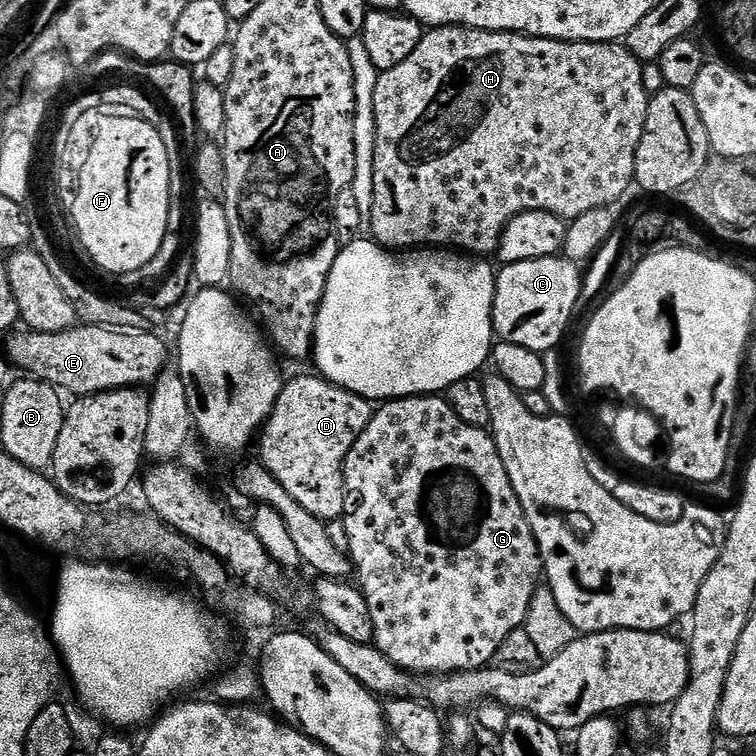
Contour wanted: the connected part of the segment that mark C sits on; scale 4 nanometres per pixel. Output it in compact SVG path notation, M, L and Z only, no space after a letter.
M547 256L530 262L503 265L496 272L492 299L492 330L503 343L526 346L541 354L559 349L560 339L572 320L576 303L581 303L581 269L571 260Z

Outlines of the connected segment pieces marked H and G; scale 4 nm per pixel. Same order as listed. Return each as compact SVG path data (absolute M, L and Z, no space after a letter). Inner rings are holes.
M457 26L457 27L454 27L454 28L434 28L434 29L431 29L431 30L428 30L428 31L425 31L425 33L424 33L424 37L423 37L423 38L422 38L422 42L418 42L418 50L414 50L414 54L410 54L410 58L406 58L406 62L402 62L402 63L401 63L401 64L400 64L400 65L398 65L398 66L394 66L394 70L386 70L386 71L385 71L385 72L381 72L381 73L380 73L380 77L379 77L379 78L378 78L378 86L374 86L374 122L375 122L375 123L376 123L376 137L375 137L375 138L374 138L374 202L373 202L373 203L372 203L372 214L371 214L371 217L370 217L370 228L371 228L371 224L372 224L372 232L370 232L370 236L371 236L371 239L373 239L373 240L375 240L375 241L376 241L376 243L377 243L377 244L379 244L379 245L380 245L380 247L381 247L381 248L387 248L387 249L389 249L389 250L420 250L420 249L423 249L423 248L424 248L424 247L425 247L425 246L435 246L435 247L437 247L437 248L443 248L443 249L445 249L445 250L459 250L459 251L461 251L461 252L463 252L463 253L465 253L465 254L475 254L475 255L476 255L476 256L477 256L477 257L480 257L480 258L484 258L484 257L487 257L487 256L488 256L488 255L489 255L489 254L488 254L488 253L487 253L487 252L492 252L492 253L495 253L495 252L496 252L496 251L497 251L497 249L499 249L499 246L500 246L500 235L501 235L501 234L502 234L502 233L504 233L504 231L505 231L505 230L506 230L506 226L507 226L507 225L508 225L508 223L509 223L509 222L511 222L511 220L513 220L513 218L514 218L514 217L516 217L516 215L518 215L518 214L519 214L519 212L549 212L549 213L550 213L550 214L554 214L554 215L555 215L555 216L560 216L560 217L562 217L562 218L563 218L563 219L564 219L564 220L565 220L565 222L571 222L571 221L574 221L574 220L576 220L576 219L577 219L577 218L578 218L578 217L579 217L579 216L581 216L581 215L582 215L582 214L590 214L590 210L598 210L598 209L599 209L599 208L610 208L610 207L613 207L613 205L615 205L615 204L616 204L616 203L617 203L617 202L616 202L616 201L615 201L615 200L620 200L620 199L622 199L622 198L623 198L623 196L624 196L624 195L626 195L626 194L627 194L627 192L628 192L628 187L629 187L629 188L630 188L630 189L631 189L631 188L632 188L632 187L633 187L633 184L634 184L634 181L635 181L635 179L636 179L636 155L637 155L637 154L638 154L638 142L642 142L642 130L643 130L643 129L644 129L644 127L645 127L645 126L646 126L646 110L647 110L647 109L648 109L648 101L649 101L649 99L650 99L650 97L649 97L649 94L648 94L648 91L647 91L647 90L646 90L646 86L642 86L642 62L641 62L641 61L640 61L640 60L639 60L639 58L638 58L638 57L636 57L636 55L635 55L635 54L633 54L633 53L632 53L632 52L631 52L631 51L630 51L630 50L629 50L629 48L628 48L628 47L627 47L627 46L625 46L625 45L624 45L624 44L623 44L623 43L620 43L620 42L613 42L613 43L610 43L610 44L595 44L595 43L594 43L594 42L574 42L574 41L573 41L573 40L547 40L547 39L546 39L546 38L538 38L538 37L537 37L537 36L527 36L527 35L526 35L526 34L522 34L522 33L521 33L521 32L491 32L491 31L490 31L490 30L478 30L478 29L477 29L477 28L462 28L462 27L459 27L459 26Z
M443 395L402 396L381 403L379 407L373 411L370 422L366 426L366 430L362 430L362 434L358 434L358 438L354 442L350 454L346 454L346 458L344 459L344 515L342 519L345 522L346 533L349 538L349 550L347 554L351 559L355 578L357 577L360 579L360 582L358 581L358 588L364 594L366 606L369 607L370 618L373 620L374 646L382 655L386 658L390 658L390 662L394 662L394 666L398 666L402 670L406 670L413 674L419 674L424 678L430 676L446 676L449 672L474 672L485 666L491 665L493 661L495 661L498 646L502 646L503 640L505 640L509 634L514 634L514 630L524 627L524 619L530 610L530 598L534 598L534 590L542 580L540 548L536 545L536 539L530 530L530 522L522 510L522 502L518 502L518 494L514 494L514 486L510 486L510 474L506 474L506 466L498 454L498 446L495 440L493 440L491 435L483 428L466 426L466 422L462 422L462 418L458 418L458 414L454 414L454 410L448 405L447 399L445 399Z

